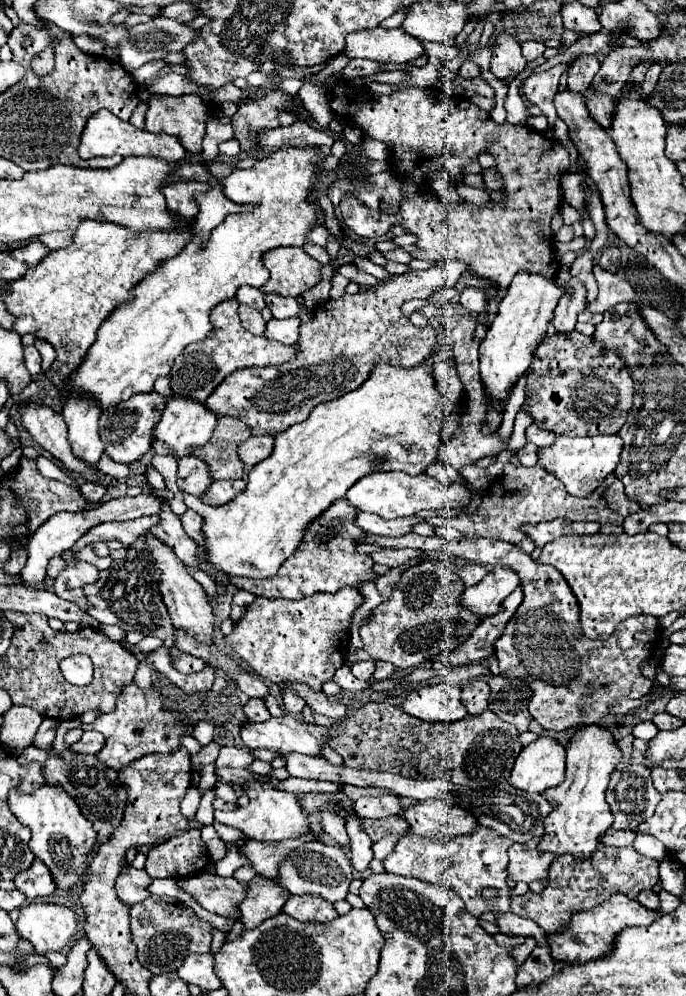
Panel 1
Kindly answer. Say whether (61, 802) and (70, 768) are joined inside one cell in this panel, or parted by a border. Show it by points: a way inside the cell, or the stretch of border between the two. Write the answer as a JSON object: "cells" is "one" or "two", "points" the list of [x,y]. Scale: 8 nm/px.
{"cells":"two","points":[[46,783],[61,786],[66,790],[80,807],[84,818],[92,822],[98,838]]}

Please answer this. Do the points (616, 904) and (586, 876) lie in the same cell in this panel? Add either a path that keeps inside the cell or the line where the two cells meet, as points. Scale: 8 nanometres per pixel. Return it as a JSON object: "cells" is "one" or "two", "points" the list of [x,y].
{"cells":"two","points":[[547,935],[565,930],[574,912],[594,908],[594,906],[605,902],[612,894],[622,893],[625,894],[625,897],[636,899]]}

